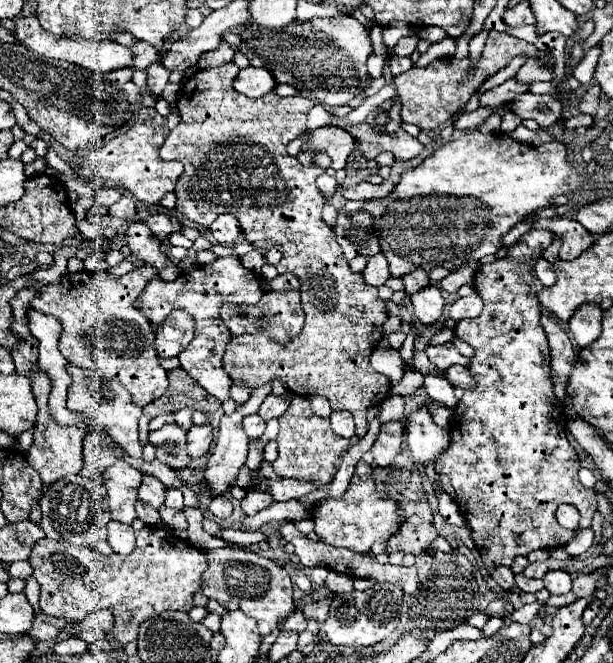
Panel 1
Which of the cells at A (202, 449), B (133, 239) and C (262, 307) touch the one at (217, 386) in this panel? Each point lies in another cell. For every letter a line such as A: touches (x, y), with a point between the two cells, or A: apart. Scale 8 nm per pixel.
A: apart
B: touches (170, 280)
C: touches (237, 304)

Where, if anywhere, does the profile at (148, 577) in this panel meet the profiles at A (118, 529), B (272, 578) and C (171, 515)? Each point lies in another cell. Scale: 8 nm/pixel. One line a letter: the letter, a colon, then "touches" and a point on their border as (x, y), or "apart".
A: touches (129, 552)
B: touches (203, 571)
C: touches (170, 530)

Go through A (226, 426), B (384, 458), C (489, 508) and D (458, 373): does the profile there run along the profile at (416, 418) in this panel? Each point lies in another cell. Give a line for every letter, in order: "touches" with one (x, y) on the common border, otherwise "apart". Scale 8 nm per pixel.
A: apart
B: touches (404, 437)
C: touches (448, 445)
D: apart

